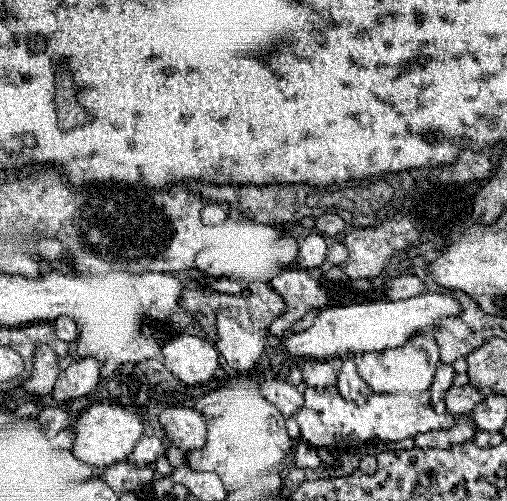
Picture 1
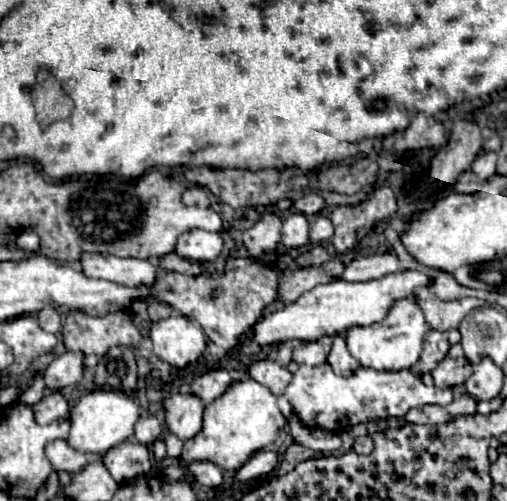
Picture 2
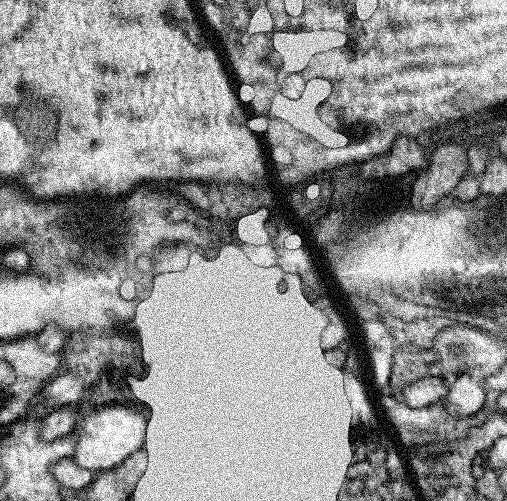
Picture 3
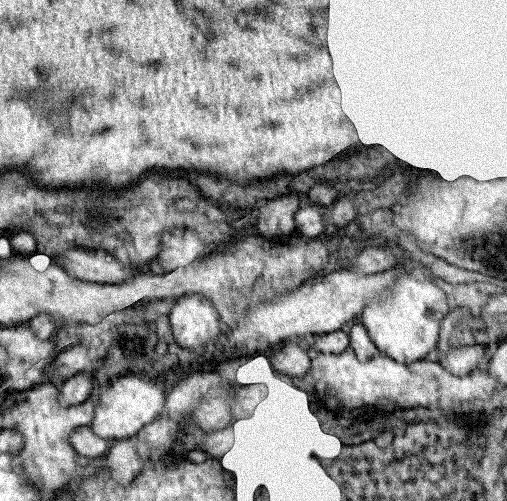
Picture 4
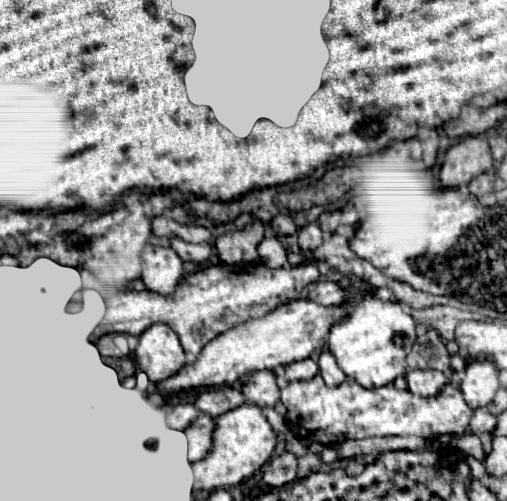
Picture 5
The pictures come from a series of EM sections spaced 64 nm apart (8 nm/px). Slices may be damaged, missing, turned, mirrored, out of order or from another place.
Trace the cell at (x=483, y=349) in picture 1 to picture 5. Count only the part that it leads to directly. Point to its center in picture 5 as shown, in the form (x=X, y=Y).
(x=477, y=341)

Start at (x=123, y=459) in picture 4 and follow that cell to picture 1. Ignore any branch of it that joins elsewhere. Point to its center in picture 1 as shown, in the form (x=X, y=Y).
(x=88, y=500)

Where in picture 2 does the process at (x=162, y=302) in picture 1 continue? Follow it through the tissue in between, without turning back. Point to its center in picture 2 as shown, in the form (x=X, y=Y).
(x=125, y=271)

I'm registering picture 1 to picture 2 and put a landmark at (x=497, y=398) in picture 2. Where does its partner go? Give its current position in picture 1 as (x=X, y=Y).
(x=506, y=427)

